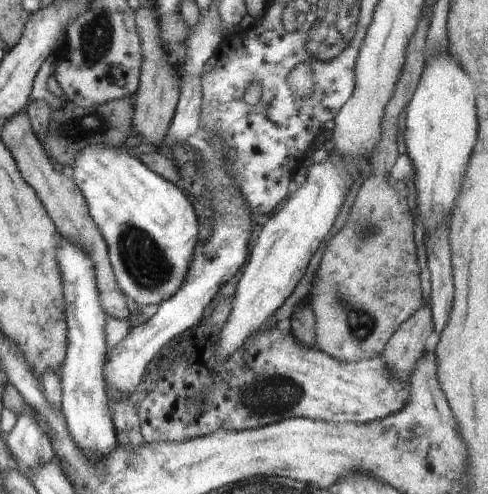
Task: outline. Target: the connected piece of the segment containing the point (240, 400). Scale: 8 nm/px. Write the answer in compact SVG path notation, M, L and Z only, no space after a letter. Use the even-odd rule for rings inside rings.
M228 298L226 302L222 302L222 304L218 304L216 308L214 308L214 304L216 301L209 306L207 309L207 314L204 315L202 320L192 326L192 328L187 329L183 332L182 335L178 335L174 338L171 344L176 344L174 346L174 350L172 350L172 362L170 362L170 368L168 368L168 374L164 374L166 376L166 382L156 382L156 388L149 392L143 399L139 405L139 422L140 422L140 434L143 436L143 439L146 443L163 443L163 442L175 442L180 443L181 441L185 441L188 439L193 439L194 437L203 437L209 434L212 434L215 430L218 429L226 429L233 431L243 431L246 429L259 429L260 427L274 424L280 422L284 419L296 418L296 417L306 417L314 420L321 420L329 423L367 423L372 421L377 421L383 419L385 416L396 414L400 412L405 404L409 401L409 383L404 379L399 379L396 375L391 373L391 370L387 367L387 364L383 361L381 356L377 356L371 359L366 359L363 361L357 361L356 363L349 362L347 364L341 363L336 359L333 359L331 356L328 356L326 353L323 353L316 346L314 348L306 348L303 345L299 345L295 338L291 335L291 332L288 330L288 324L280 324L275 325L274 328L270 331L256 336L254 340L251 341L251 338L244 343L237 352L232 355L227 361L222 363L219 360L216 360L214 356L215 344L218 340L220 331L222 327L225 327L227 320L229 319L229 314L231 311L231 300L232 298ZM204 390L204 394L206 394L206 400L200 404L200 414L196 412L196 402L198 402L198 398L200 398L200 392Z

